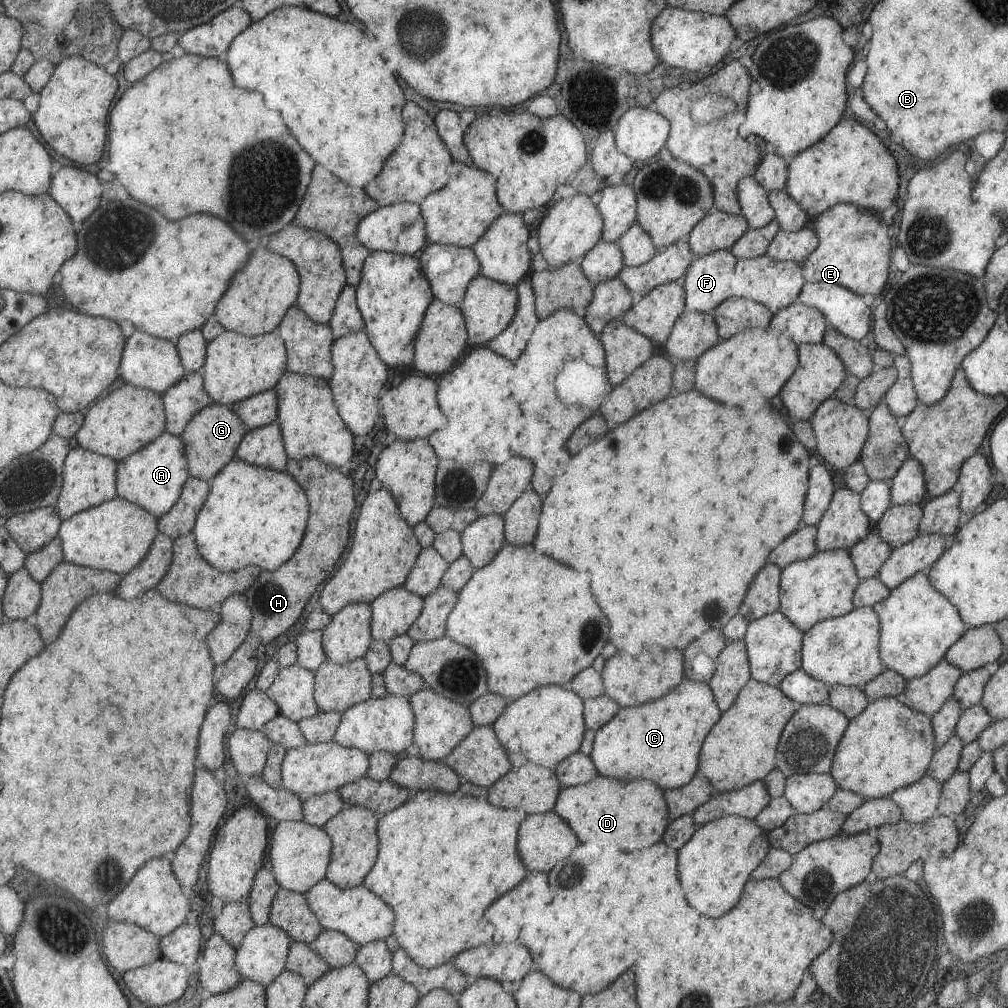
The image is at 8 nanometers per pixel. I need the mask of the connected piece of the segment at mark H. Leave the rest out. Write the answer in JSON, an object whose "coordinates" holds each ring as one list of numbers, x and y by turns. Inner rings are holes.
{"coordinates":[[317,457,288,459,287,472,300,483,308,497,308,524,296,552,279,569,262,571,257,582,246,592,254,612,251,636,265,645,283,634,301,616,307,598,335,568,349,542,349,520,355,508,349,473,343,474]]}

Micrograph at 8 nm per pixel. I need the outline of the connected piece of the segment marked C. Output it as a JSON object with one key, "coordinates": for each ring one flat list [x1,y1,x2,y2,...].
{"coordinates":[[681,680,665,696,617,710,594,733,591,760,599,775,622,781,647,779,659,788,676,789,698,773,698,756,705,735,720,717,708,683]]}

